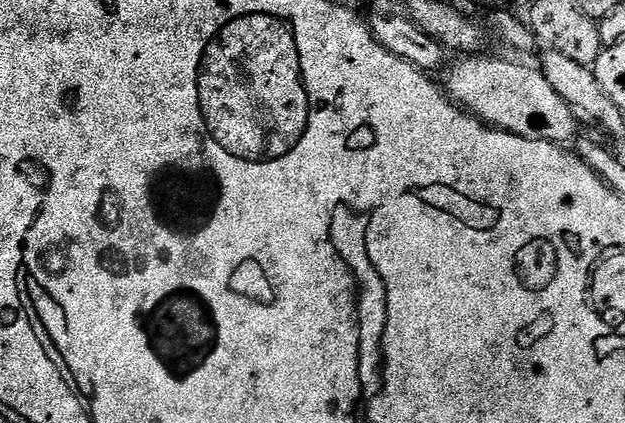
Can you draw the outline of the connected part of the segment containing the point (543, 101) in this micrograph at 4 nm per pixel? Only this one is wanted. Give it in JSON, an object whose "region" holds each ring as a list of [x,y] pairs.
{"region":[[[466,54],[454,65],[449,65],[450,73],[446,76],[444,88],[458,107],[466,109],[471,116],[483,120],[490,127],[511,132],[520,138],[565,145],[570,142],[566,140],[573,141],[579,135],[579,117],[574,115],[568,102],[552,90],[542,71],[517,64],[514,60],[497,60],[494,56],[482,55]]]}

